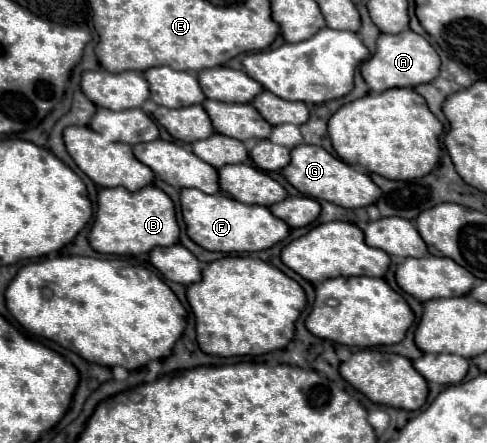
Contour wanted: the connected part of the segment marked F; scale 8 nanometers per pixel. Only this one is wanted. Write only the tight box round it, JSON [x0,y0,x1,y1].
[181,188,289,252]

